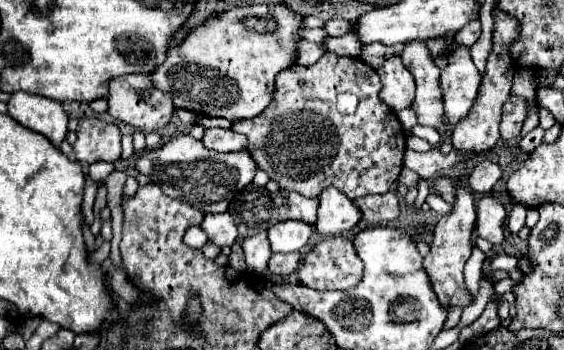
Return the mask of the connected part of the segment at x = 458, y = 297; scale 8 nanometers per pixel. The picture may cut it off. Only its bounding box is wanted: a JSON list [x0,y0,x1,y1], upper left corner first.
[424,174,476,306]

